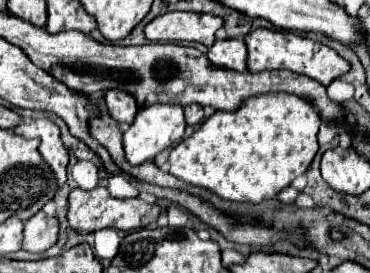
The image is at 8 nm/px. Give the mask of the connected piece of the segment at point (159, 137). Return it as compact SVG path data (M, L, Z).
M149 105L149 107L141 109L137 113L135 121L131 123L131 127L123 135L123 149L125 149L127 161L131 165L141 165L145 161L153 161L157 153L171 147L173 143L177 143L183 137L185 125L187 123L185 123L181 107L175 107L175 105Z

